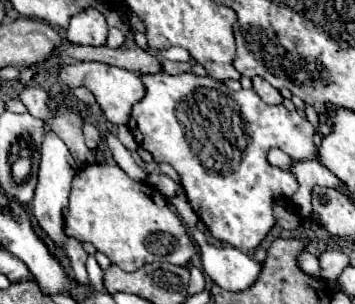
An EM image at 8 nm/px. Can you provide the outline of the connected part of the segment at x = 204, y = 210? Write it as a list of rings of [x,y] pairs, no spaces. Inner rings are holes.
[[[158,73],[144,75],[142,83],[146,87],[146,95],[132,107],[128,121],[128,129],[132,131],[134,139],[154,157],[154,161],[170,163],[176,169],[190,207],[208,227],[214,239],[230,243],[242,251],[254,251],[276,223],[272,201],[276,197],[292,197],[298,189],[296,177],[286,169],[270,165],[266,153],[278,147],[294,161],[314,159],[316,145],[312,141],[314,127],[310,121],[296,111],[288,111],[284,105],[266,105],[254,89],[230,91],[224,83],[212,77],[198,77],[194,73],[174,77],[168,73]]]

